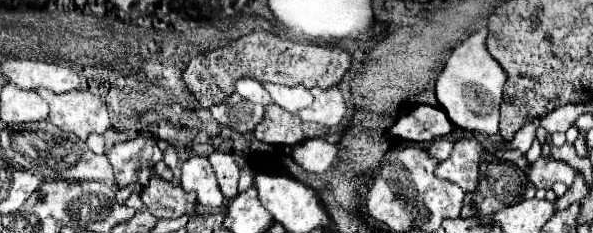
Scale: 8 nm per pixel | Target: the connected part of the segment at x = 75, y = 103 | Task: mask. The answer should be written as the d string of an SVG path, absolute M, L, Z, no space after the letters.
M35 89L49 103L47 121L57 125L61 131L75 133L81 141L89 133L107 131L107 105L89 91L69 91L69 93L51 93L47 89Z

